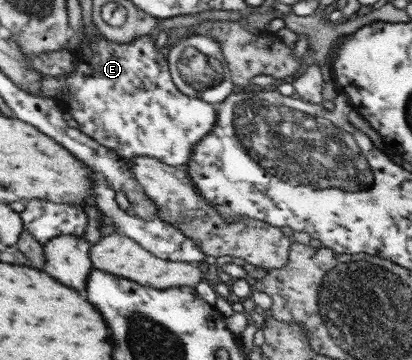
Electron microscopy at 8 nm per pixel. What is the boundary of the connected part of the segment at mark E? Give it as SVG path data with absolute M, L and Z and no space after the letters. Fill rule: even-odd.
M83 27L82 51L74 52L74 70L60 78L46 76L40 82L40 89L46 97L58 101L63 111L72 115L82 133L117 152L121 158L146 156L183 168L190 162L194 146L216 126L216 109L200 97L186 96L176 88L170 77L167 60L163 58L162 52L156 49L155 40L154 36L144 35L126 44L114 44L106 40L100 32L99 38L90 40Z

